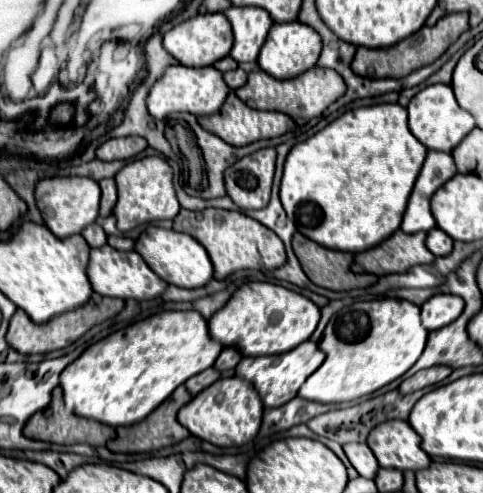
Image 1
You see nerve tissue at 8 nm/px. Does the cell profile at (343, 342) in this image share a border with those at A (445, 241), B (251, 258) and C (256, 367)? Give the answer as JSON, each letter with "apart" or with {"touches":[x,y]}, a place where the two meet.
{"A":"apart","B":"apart","C":{"touches":[314,371]}}

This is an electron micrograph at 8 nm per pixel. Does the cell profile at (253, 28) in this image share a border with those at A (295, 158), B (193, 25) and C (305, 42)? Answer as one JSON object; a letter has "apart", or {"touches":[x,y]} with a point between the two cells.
{"A":"apart","B":{"touches":[231,31]},"C":{"touches":[263,42]}}

